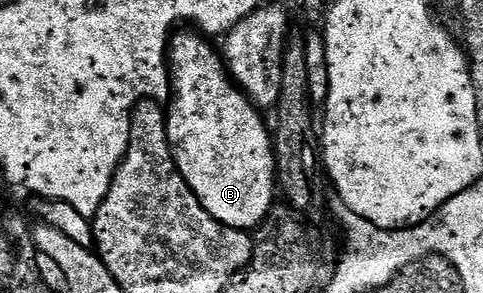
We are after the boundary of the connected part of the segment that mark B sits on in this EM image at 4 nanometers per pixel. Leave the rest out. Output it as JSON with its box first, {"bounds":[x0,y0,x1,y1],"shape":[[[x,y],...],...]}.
{"bounds":[166,31,278,231],"shape":[[[191,31],[192,33],[171,34],[168,43],[168,71],[170,74],[170,100],[166,105],[166,124],[168,127],[168,143],[172,146],[172,158],[176,161],[178,171],[182,175],[182,179],[186,179],[186,183],[190,187],[190,191],[194,191],[194,195],[202,203],[202,207],[207,213],[218,223],[222,223],[231,229],[243,229],[245,231],[255,230],[264,224],[268,219],[268,214],[274,208],[272,200],[278,197],[278,182],[276,180],[276,153],[272,150],[272,134],[269,126],[264,126],[265,114],[257,109],[254,102],[240,90],[239,85],[228,75],[228,70],[224,64],[223,56],[218,52],[211,40],[205,34],[199,31]]]}

